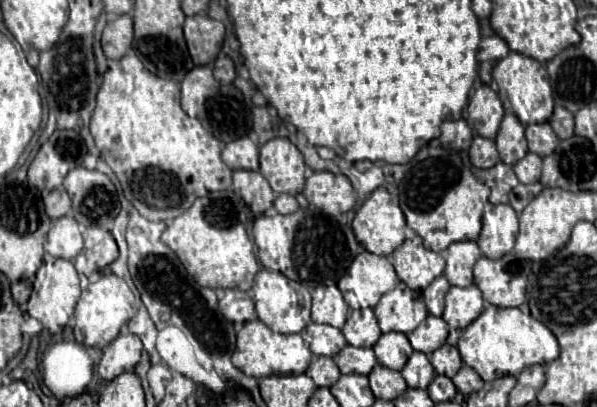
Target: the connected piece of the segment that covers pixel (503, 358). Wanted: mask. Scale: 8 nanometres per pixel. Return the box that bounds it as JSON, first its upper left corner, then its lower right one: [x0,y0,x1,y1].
[457,304,559,380]

